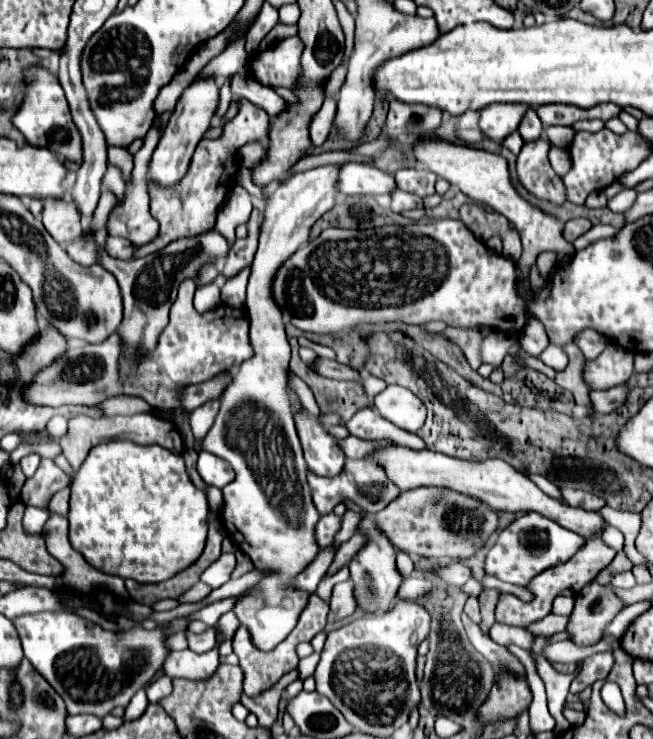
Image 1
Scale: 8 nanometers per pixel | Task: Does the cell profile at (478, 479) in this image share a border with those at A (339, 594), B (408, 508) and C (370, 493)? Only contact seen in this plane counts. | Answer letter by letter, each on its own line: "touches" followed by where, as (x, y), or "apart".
A: apart
B: touches (457, 491)
C: touches (385, 472)

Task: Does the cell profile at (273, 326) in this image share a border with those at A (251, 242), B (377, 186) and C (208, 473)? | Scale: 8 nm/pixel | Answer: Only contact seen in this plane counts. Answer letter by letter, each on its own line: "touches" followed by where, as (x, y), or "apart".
A: touches (258, 237)
B: touches (337, 178)
C: touches (223, 459)

